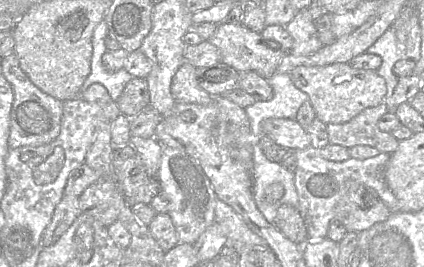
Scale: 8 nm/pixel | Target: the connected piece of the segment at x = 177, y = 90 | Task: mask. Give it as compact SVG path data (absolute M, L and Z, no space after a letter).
M184 61L175 73L171 93L176 103L206 105L211 102L213 97L197 85L195 70L196 67Z

